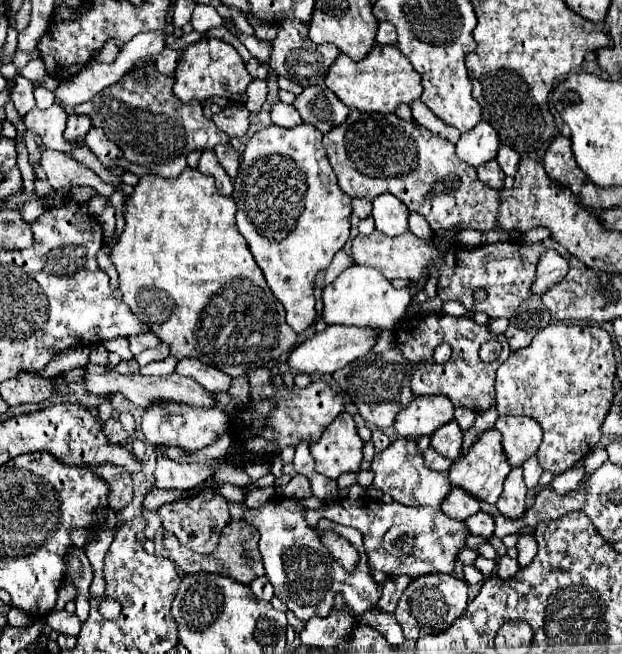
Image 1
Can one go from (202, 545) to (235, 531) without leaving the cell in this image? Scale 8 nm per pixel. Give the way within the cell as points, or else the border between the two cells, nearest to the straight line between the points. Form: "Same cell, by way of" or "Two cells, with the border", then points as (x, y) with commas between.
Two cells, with the border (166, 530), (175, 535), (185, 547), (197, 553), (211, 554), (218, 547), (223, 529), (232, 520)

